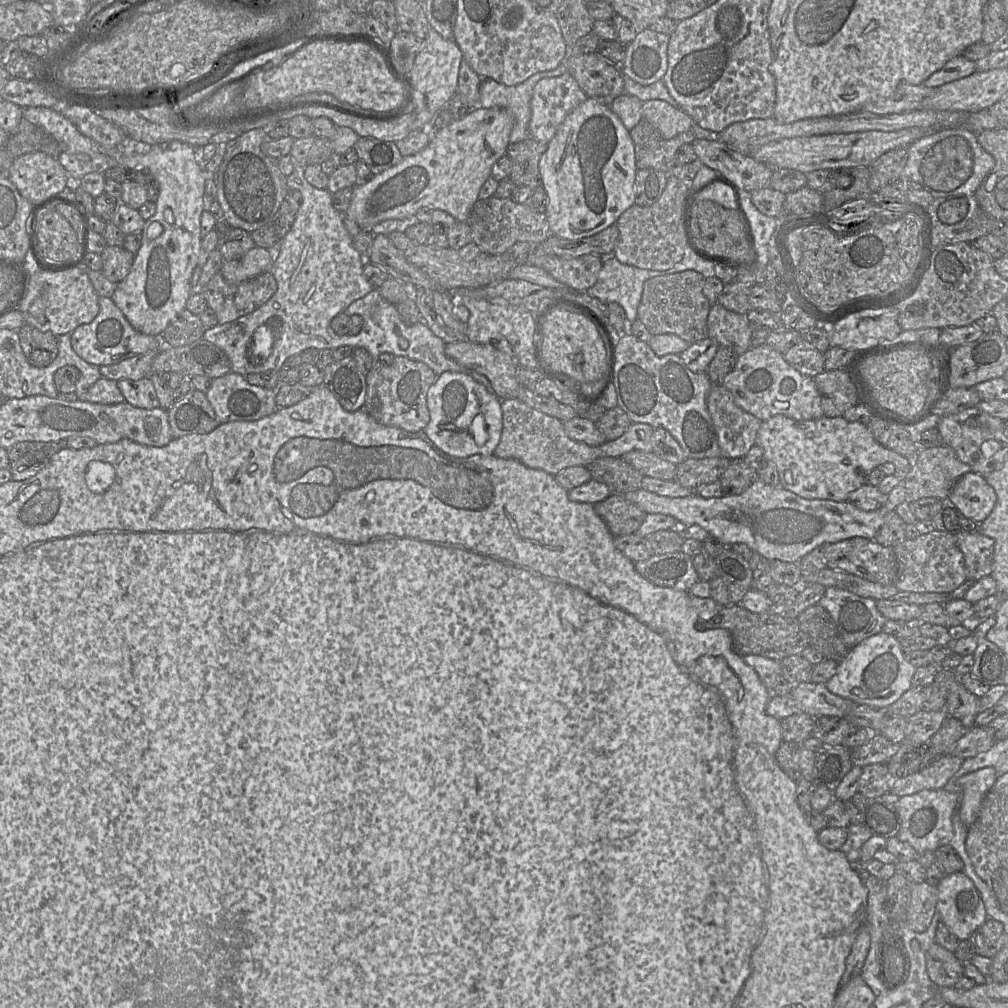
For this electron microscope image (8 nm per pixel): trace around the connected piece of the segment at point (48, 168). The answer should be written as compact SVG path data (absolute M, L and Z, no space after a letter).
M44 152L26 153L15 158L8 179L31 204L53 194L66 194L71 182L57 158Z

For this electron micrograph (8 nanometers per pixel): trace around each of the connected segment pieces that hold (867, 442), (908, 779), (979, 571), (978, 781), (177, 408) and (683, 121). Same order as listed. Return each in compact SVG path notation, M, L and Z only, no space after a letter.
M775 415L767 420L762 421L757 433L755 444L762 447L763 453L764 453L764 460L775 464L778 474L779 474L779 480L780 480L781 486L805 499L847 501L850 493L852 493L853 491L857 490L860 486L862 486L865 483L866 478L869 475L869 473L873 469L877 468L880 464L883 464L886 462L893 463L896 467L895 475L901 478L902 481L904 480L904 478L906 477L906 475L912 468L912 460L910 458L902 456L888 449L887 447L881 445L879 442L877 442L866 424L863 424L861 422L849 422L844 418L844 416L839 416L839 417L823 416L818 419L800 421L800 420L795 420L795 419L786 417L784 415Z
M950 754L941 755L936 762L921 772L896 779L890 792L902 797L923 790L943 788L963 762L964 759Z
M981 532L956 534L957 544L964 555L967 578L972 581L991 575L995 541Z
M984 767L958 779L956 793L960 793L959 816L967 828L977 819L982 801L997 778L995 768Z
M193 390L175 401L167 410L173 438L188 434L206 434L220 424L205 393Z
M658 99L642 103L642 118L666 140L690 130L693 124L693 120L681 109Z

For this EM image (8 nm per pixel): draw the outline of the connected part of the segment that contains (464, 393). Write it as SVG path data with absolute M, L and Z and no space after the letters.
M455 372L439 375L428 390L427 406L430 422L424 432L440 451L456 458L494 455L503 428L501 400L471 375Z

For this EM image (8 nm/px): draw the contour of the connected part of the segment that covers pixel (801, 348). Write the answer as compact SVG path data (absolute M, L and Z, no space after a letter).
M801 339L783 354L784 359L803 375L815 377L824 369L824 353Z

